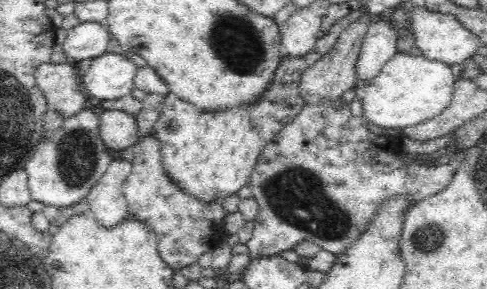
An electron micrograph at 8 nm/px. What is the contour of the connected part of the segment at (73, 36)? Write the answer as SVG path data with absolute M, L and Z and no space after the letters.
M95 21L81 22L67 30L63 51L70 62L80 63L83 59L93 59L103 55L111 39L107 26Z

